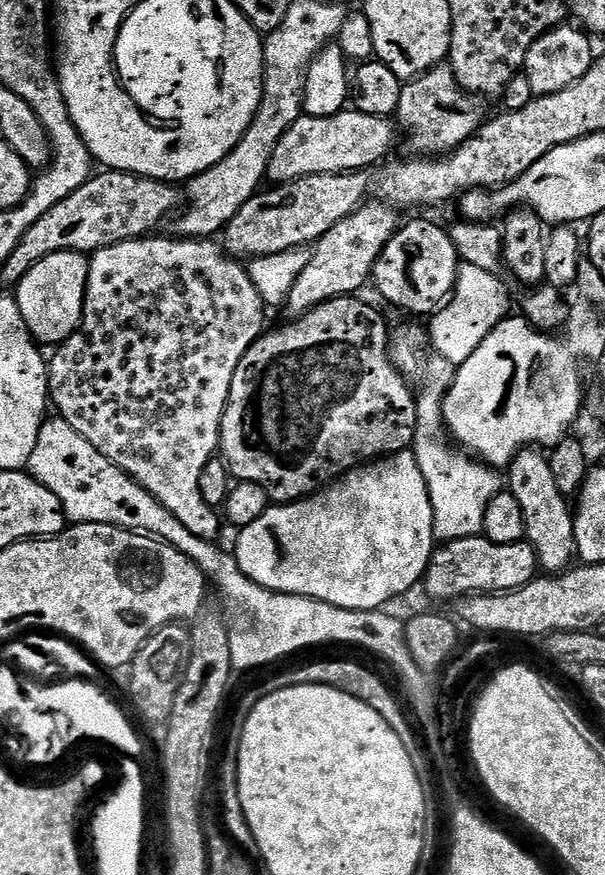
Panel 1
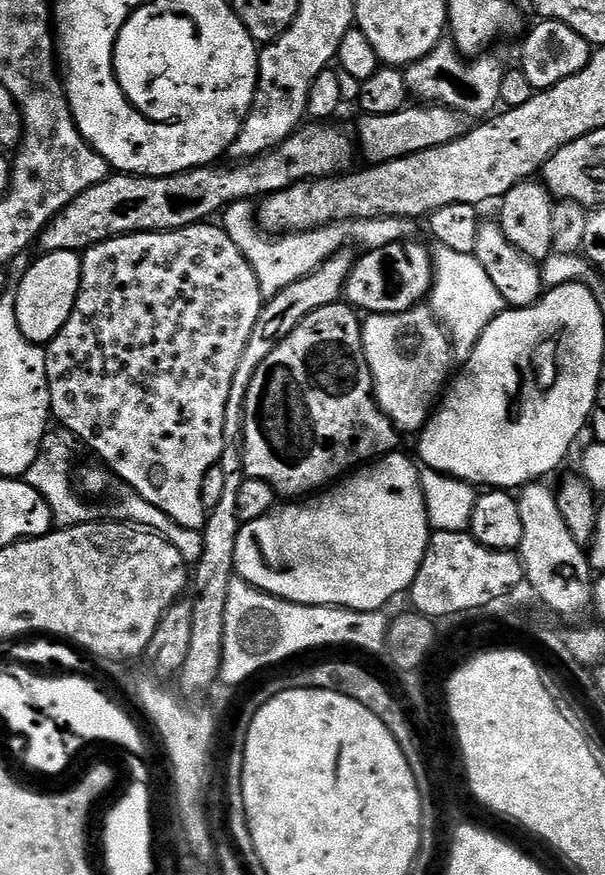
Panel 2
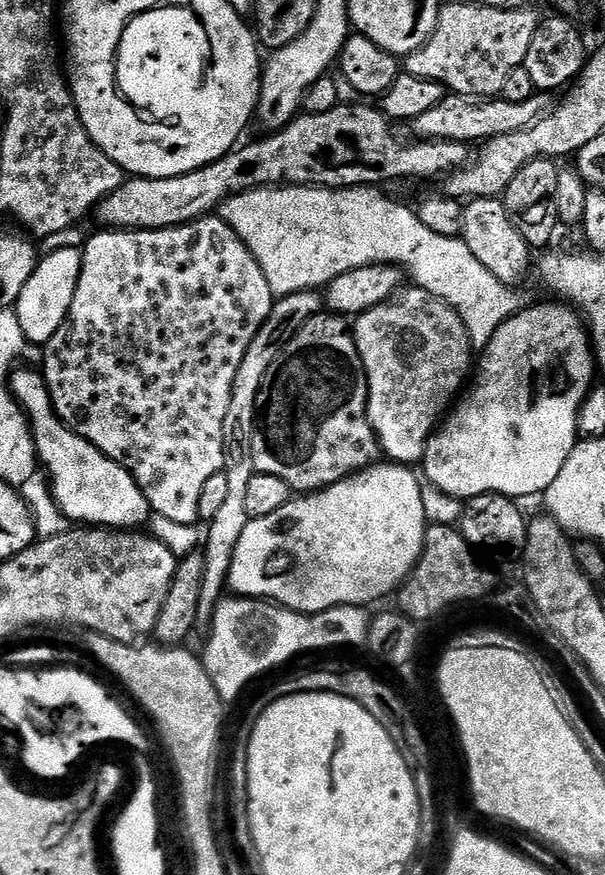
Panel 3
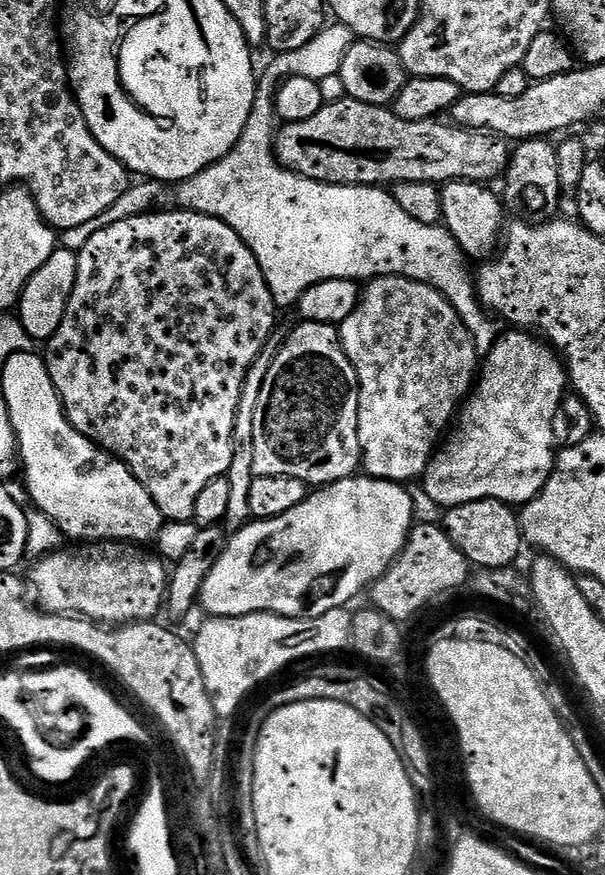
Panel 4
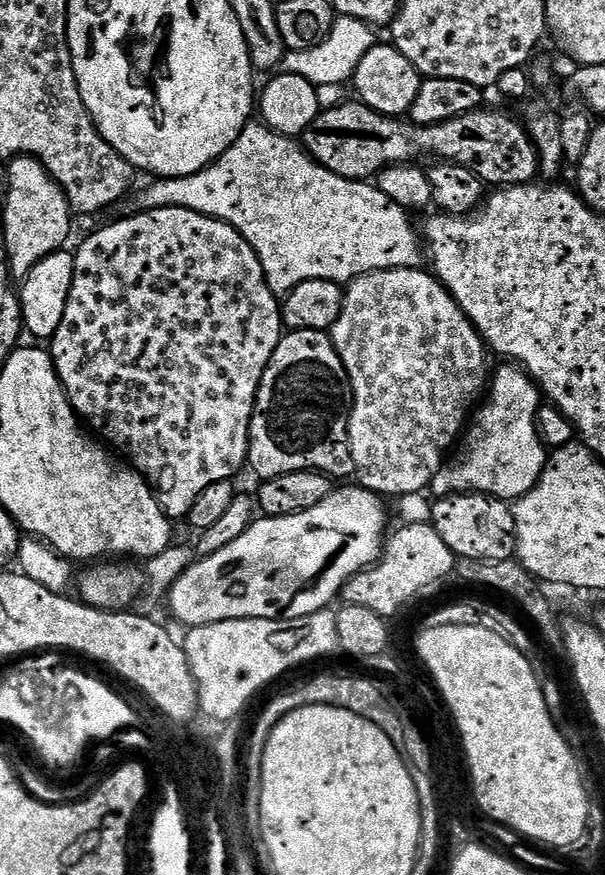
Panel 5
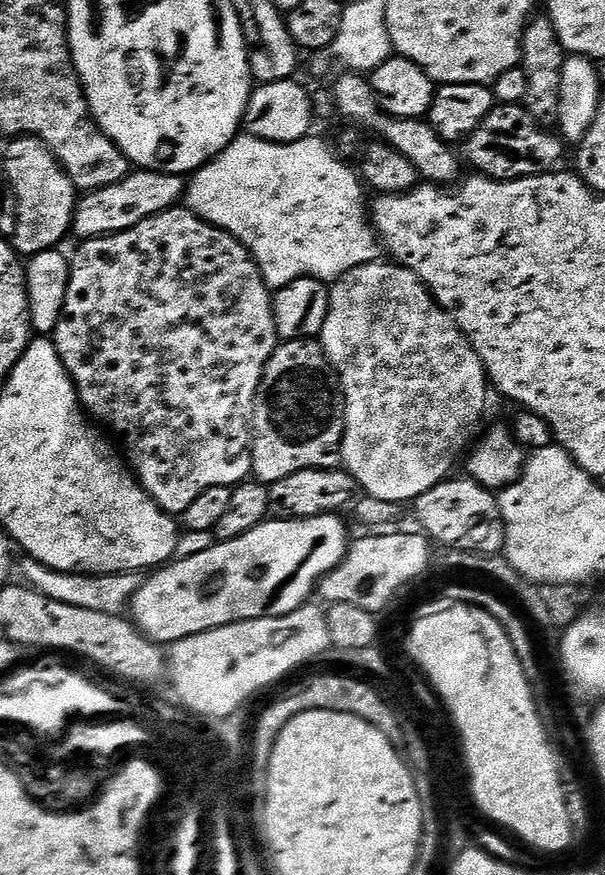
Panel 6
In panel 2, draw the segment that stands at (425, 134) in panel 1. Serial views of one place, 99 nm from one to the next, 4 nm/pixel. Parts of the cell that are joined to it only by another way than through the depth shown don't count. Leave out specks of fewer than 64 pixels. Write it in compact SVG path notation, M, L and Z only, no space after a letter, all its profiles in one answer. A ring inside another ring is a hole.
M445 38L438 46L434 46L430 54L403 69L406 86L409 93L415 99L417 96L420 99L417 101L425 105L449 108L469 118L491 117L500 104L502 78L506 71L506 64L492 55L485 54L467 60L460 55L451 39Z

